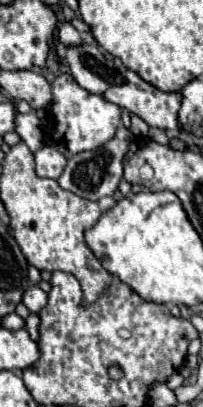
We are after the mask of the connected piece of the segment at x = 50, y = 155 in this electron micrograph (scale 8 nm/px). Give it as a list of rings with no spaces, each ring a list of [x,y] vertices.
[[[42,147],[34,153],[36,159],[36,175],[38,177],[48,177],[48,179],[58,179],[66,167],[66,157],[58,153],[54,147]]]

